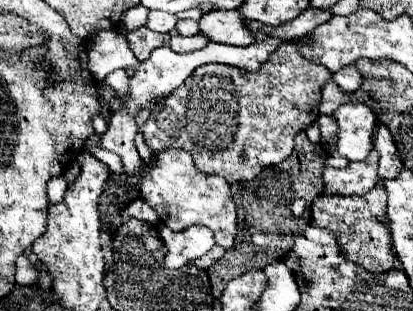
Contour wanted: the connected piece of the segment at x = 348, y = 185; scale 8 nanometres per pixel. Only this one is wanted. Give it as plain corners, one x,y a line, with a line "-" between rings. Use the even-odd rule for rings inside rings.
373,148
369,156
361,162
349,162
349,166
341,170
325,168
323,170
325,194
339,194
339,196
367,194
379,182
377,160
379,160
379,152

